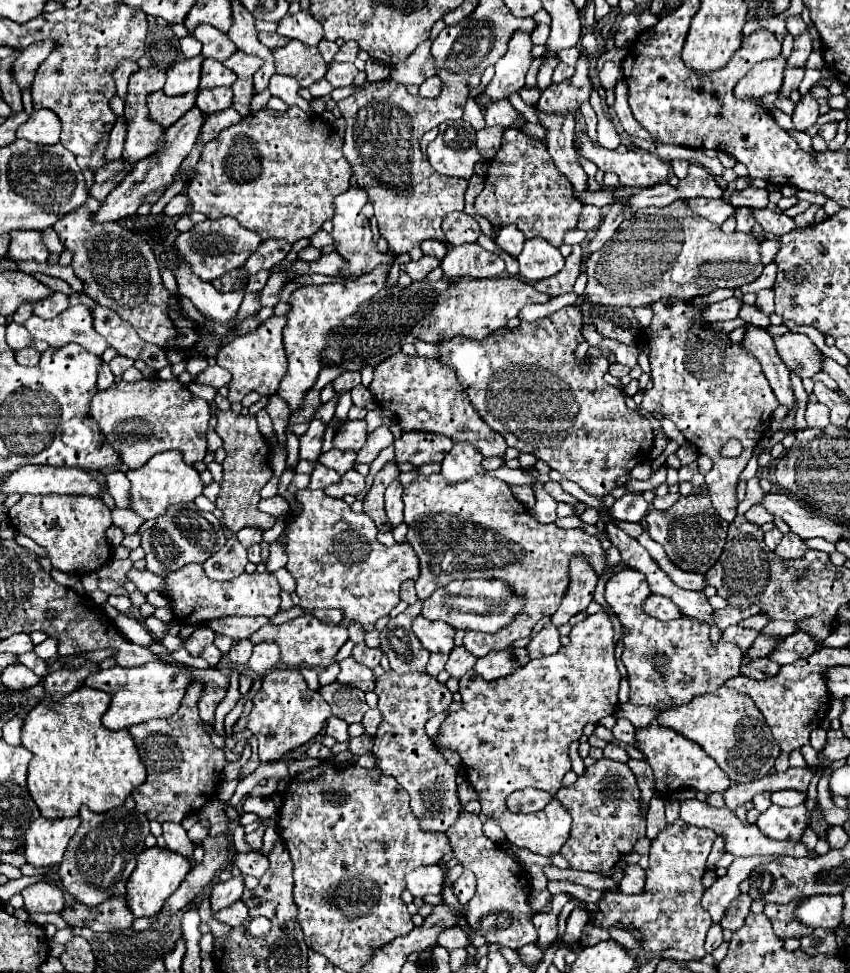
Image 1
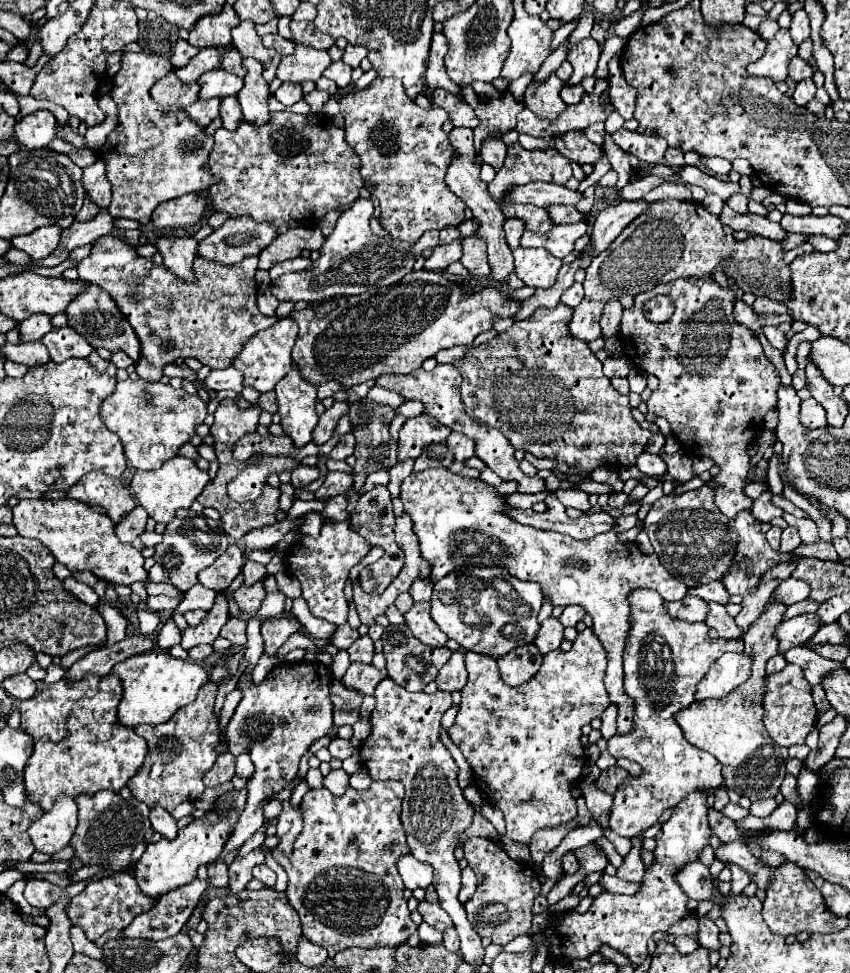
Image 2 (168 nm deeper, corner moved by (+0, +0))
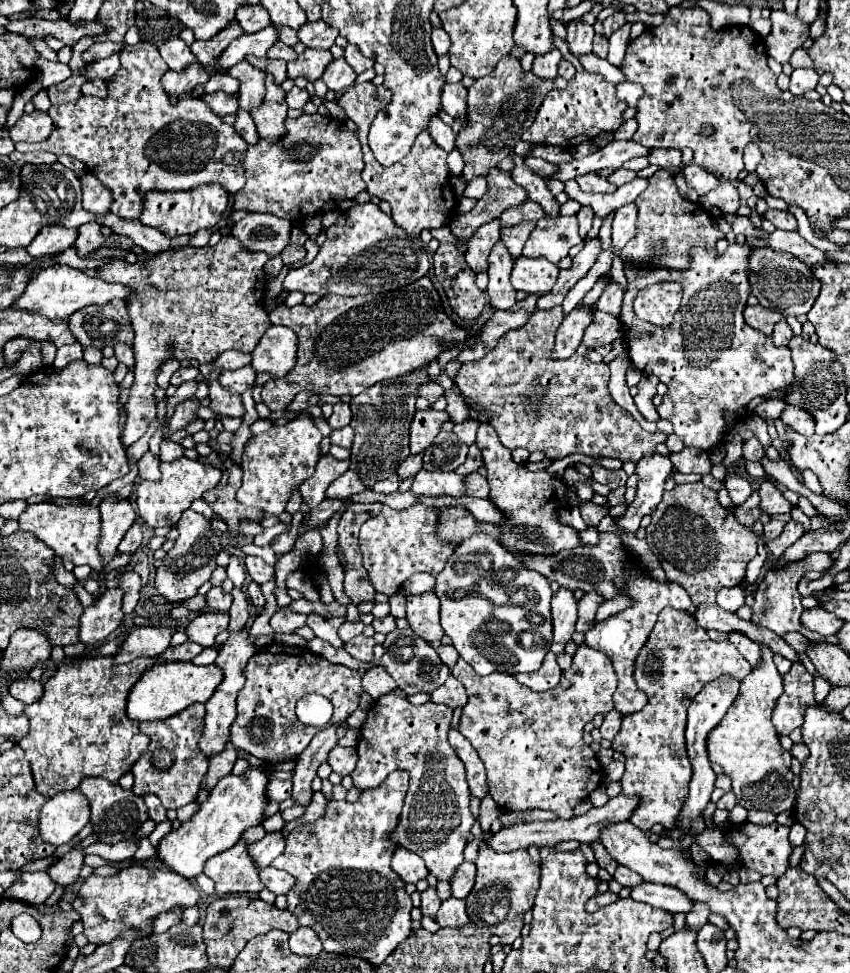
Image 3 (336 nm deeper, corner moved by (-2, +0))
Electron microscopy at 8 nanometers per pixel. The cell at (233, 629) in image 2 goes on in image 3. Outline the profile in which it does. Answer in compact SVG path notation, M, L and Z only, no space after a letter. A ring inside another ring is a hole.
M234 588L230 594L234 596L234 602L232 602L232 608L228 610L228 614L230 614L228 632L234 632L234 630L240 630L246 626L246 622L250 618L250 602L248 602L248 594L244 592L244 588Z

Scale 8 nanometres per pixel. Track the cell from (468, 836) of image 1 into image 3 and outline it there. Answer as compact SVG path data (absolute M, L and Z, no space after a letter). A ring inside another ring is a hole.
M480 844L476 858L476 884L466 898L466 912L472 922L488 926L502 944L512 944L524 926L522 918L532 908L540 884L540 866L526 850L498 854L488 846Z

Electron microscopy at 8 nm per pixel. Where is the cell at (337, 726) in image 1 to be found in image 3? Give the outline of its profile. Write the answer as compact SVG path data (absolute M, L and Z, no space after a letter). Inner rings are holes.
M336 746L336 750L332 750L328 756L328 764L340 776L352 774L352 770L356 768L356 748Z

